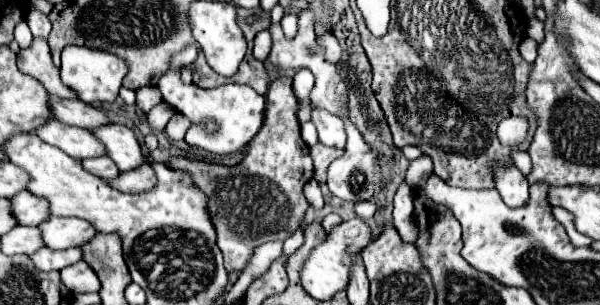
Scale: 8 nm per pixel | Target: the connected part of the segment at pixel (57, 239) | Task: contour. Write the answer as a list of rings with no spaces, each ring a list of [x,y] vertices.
[[[50,216],[48,220],[40,222],[38,230],[42,232],[44,244],[52,250],[64,250],[70,246],[80,246],[96,234],[92,224],[86,220],[58,218],[58,216]]]

